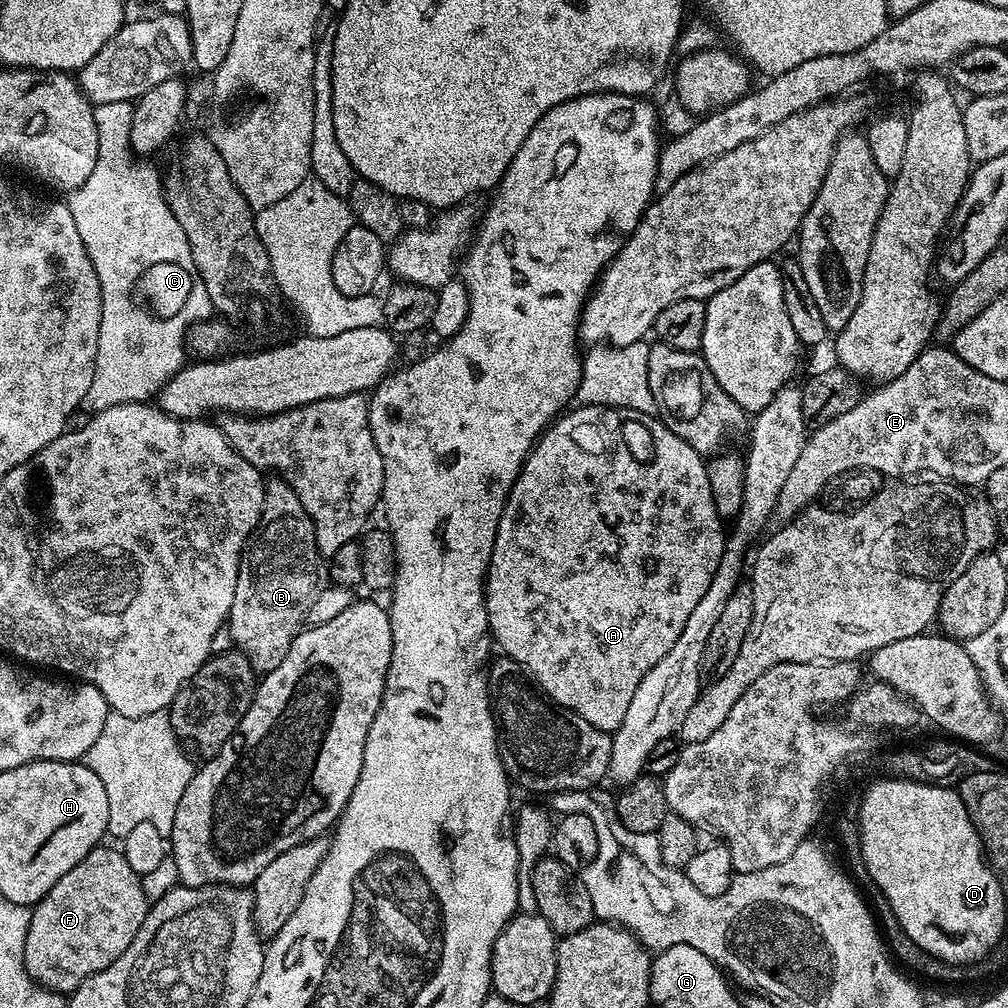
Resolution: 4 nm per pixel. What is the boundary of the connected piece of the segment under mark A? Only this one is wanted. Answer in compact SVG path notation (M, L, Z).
M606 405L573 408L573 412L565 411L544 428L520 467L520 473L506 498L502 518L498 522L492 563L488 566L486 577L484 605L488 611L488 631L495 647L497 644L509 661L512 659L518 667L525 668L520 670L531 677L535 687L548 699L563 708L574 710L574 714L586 718L590 726L611 734L618 726L622 726L626 710L634 699L634 690L638 690L638 682L642 682L651 668L666 658L670 646L678 642L678 634L682 634L686 618L690 618L694 606L698 606L702 594L706 594L706 589L710 587L722 558L726 528L720 525L723 524L722 518L716 509L705 457L696 452L694 446L682 442L682 438L678 438L678 434L674 434L666 425L653 423L652 440L656 443L656 449L652 452L652 461L643 464L624 441L624 427L638 420L636 411L630 408L609 408Z

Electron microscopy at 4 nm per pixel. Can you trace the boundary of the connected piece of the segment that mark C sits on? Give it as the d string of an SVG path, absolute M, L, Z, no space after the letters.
M123 100L98 104L95 109L98 162L94 162L90 178L86 178L80 188L75 188L66 200L70 214L74 214L78 234L82 234L86 254L90 254L90 262L98 274L102 294L102 322L98 326L94 382L90 382L92 392L86 390L82 405L88 414L92 414L92 396L96 396L96 404L100 404L100 384L120 384L121 404L151 401L165 382L185 367L184 336L186 340L193 326L211 321L214 316L210 294L206 294L206 282L202 282L198 266L194 266L194 254L190 254L186 230L178 226L178 218L174 218L168 205L166 188L164 192L160 185L160 172L148 165L151 163L137 159L130 146L133 105Z

